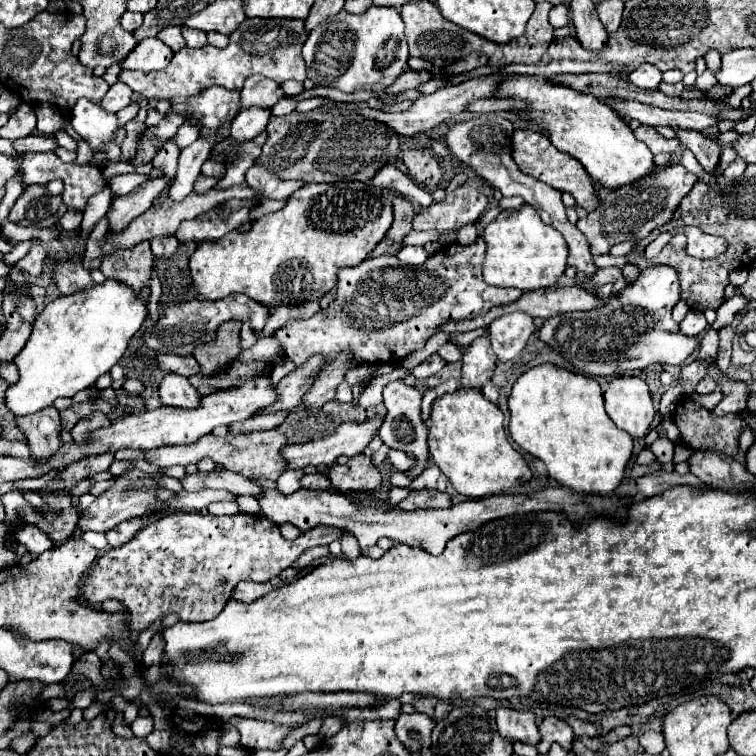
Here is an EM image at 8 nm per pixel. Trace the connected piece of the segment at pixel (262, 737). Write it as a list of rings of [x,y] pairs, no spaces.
[[[242,717],[232,719],[232,725],[240,731],[244,749],[280,749],[282,739],[290,733],[290,727],[286,725],[264,723]]]

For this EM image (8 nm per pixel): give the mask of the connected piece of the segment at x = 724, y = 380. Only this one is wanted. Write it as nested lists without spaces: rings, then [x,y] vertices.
[[[712,362],[707,365],[707,374],[721,387],[722,401],[716,405],[716,415],[730,415],[730,413],[742,413],[746,409],[748,401],[748,385],[742,381],[734,381],[726,377],[717,365]]]

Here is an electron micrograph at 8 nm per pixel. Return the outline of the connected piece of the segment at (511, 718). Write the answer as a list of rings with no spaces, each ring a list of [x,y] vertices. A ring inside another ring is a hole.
[[[500,707],[496,709],[496,723],[504,739],[512,739],[512,741],[528,743],[528,745],[540,743],[540,733],[534,721],[534,713],[530,711],[516,711],[516,709]]]

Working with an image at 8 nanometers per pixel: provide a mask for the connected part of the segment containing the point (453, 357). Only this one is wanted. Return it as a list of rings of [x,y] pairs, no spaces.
[[[444,343],[440,349],[438,349],[438,355],[444,359],[444,361],[458,361],[460,359],[460,349],[454,345],[454,343]]]

